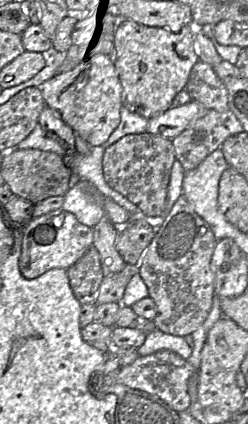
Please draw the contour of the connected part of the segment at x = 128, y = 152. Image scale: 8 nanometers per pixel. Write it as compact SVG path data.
M148 132L123 136L110 145L102 157L103 175L107 184L134 203L145 217L153 221L155 232L169 212L168 186L175 161L172 140Z

